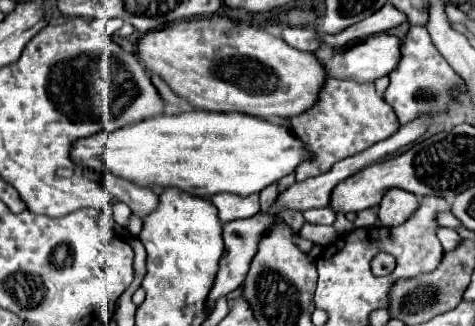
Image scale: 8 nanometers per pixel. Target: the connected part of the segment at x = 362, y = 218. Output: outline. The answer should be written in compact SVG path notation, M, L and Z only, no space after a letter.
M374 208L363 210L357 213L357 217L354 220L355 228L371 227L377 220L377 215Z

